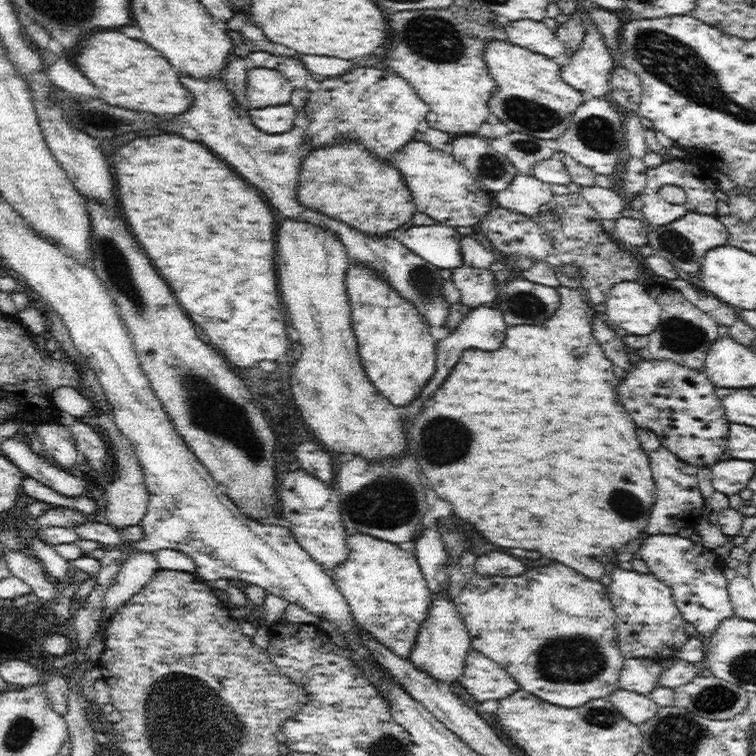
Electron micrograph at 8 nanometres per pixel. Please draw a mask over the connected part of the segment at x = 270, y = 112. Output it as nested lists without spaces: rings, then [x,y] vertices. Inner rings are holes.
[[[290,103],[267,106],[261,109],[248,108],[251,121],[262,132],[280,134],[290,130],[295,124],[296,109]]]

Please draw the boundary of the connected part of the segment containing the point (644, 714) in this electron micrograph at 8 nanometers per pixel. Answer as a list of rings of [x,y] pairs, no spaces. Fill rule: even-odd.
[[[620,688],[610,695],[610,701],[630,722],[637,725],[652,718],[659,709],[656,701],[649,695]]]

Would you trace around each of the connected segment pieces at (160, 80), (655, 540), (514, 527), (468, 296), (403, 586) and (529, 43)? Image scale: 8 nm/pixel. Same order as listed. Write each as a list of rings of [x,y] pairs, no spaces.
[[[98,32],[90,40],[82,42],[76,64],[84,76],[94,82],[94,86],[106,88],[106,92],[100,92],[100,98],[112,106],[118,104],[164,116],[182,114],[194,102],[194,94],[182,86],[176,68],[158,50],[142,40],[128,38],[122,32]]]
[[[676,533],[657,534],[643,540],[637,557],[644,559],[650,574],[671,588],[672,599],[680,609],[683,619],[694,624],[704,641],[714,634],[722,620],[734,616],[727,589],[730,576],[727,565],[711,548]]]
[[[561,285],[556,289],[560,295],[560,306],[553,318],[546,320],[542,326],[510,326],[502,348],[492,352],[492,360],[490,360],[490,352],[478,348],[468,348],[462,354],[460,362],[454,366],[442,388],[424,404],[426,408],[412,424],[410,436],[416,442],[416,460],[420,464],[422,474],[426,476],[428,484],[434,488],[438,498],[448,500],[452,504],[456,518],[474,524],[474,528],[492,544],[498,544],[502,548],[540,550],[542,556],[562,562],[564,566],[580,572],[590,580],[599,580],[607,573],[607,568],[604,570],[604,564],[600,562],[600,556],[606,556],[610,552],[620,552],[622,548],[626,550],[628,542],[638,538],[646,530],[650,520],[650,510],[656,502],[657,488],[647,452],[636,440],[637,426],[634,426],[632,418],[624,412],[622,404],[616,400],[614,388],[616,384],[620,384],[620,380],[614,376],[613,362],[606,358],[606,353],[600,350],[600,344],[592,334],[596,310],[590,305],[586,291]]]
[[[460,265],[451,269],[451,280],[460,291],[460,300],[468,309],[484,306],[492,302],[498,294],[494,272],[488,268],[472,268]]]
[[[364,533],[347,536],[347,547],[349,555],[346,560],[335,566],[330,573],[341,594],[346,598],[355,622],[396,655],[409,659],[420,623],[426,616],[433,594],[427,587],[417,558],[412,551],[402,550],[399,543],[388,542]]]
[[[520,19],[505,23],[503,28],[507,42],[523,46],[560,63],[565,61],[564,43],[558,40],[554,30],[542,21]]]

